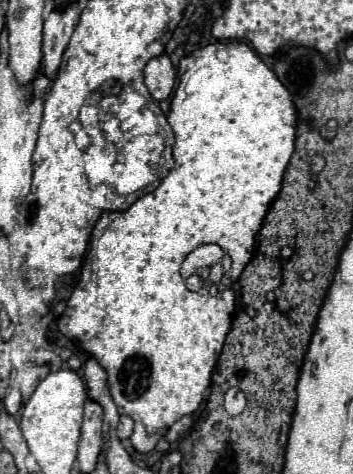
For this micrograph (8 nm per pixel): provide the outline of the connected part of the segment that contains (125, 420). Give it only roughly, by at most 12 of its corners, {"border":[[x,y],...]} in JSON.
{"border":[[121,416],[117,436],[121,440],[133,434],[133,420]]}

